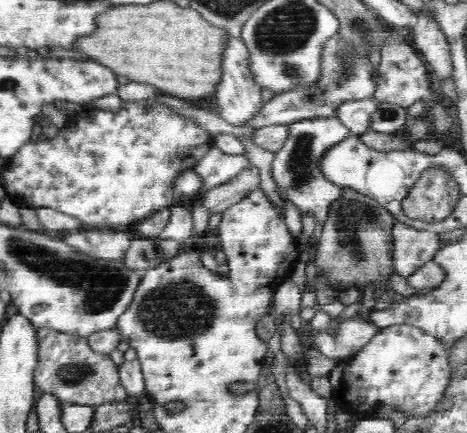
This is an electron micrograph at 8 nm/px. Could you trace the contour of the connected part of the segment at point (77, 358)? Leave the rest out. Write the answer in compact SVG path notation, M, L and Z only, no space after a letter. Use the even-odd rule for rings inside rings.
M36 326L36 335L39 361L35 370L34 384L39 394L54 393L63 404L76 403L93 407L105 402L127 399L126 388L120 383L119 367L110 359L110 355L100 354L90 349L88 337L42 326Z

